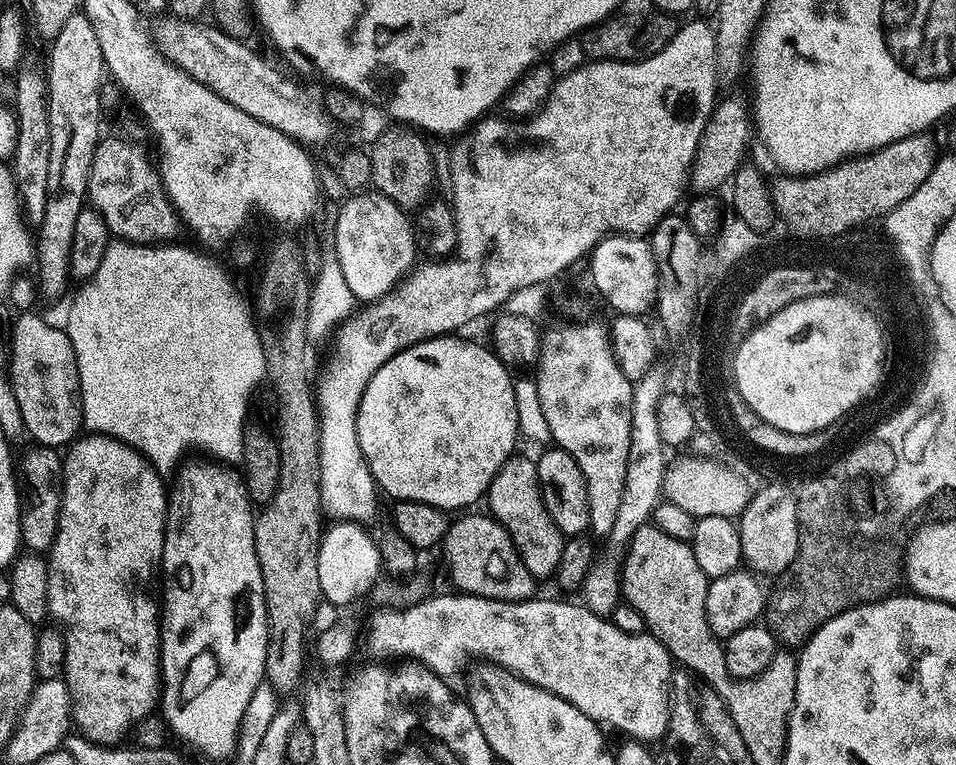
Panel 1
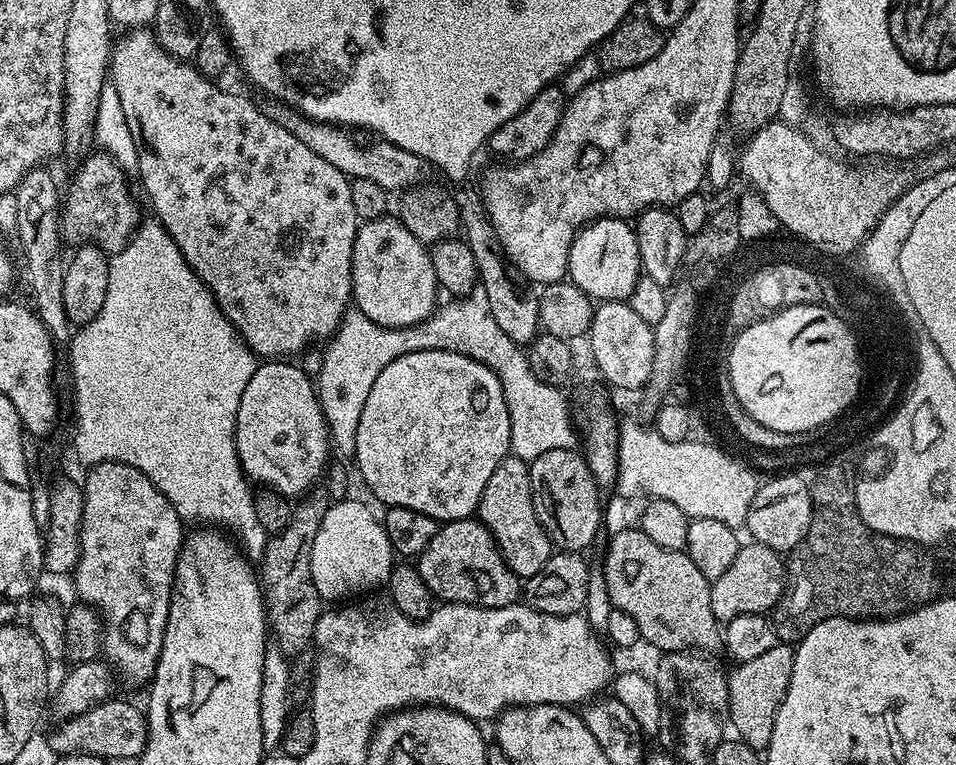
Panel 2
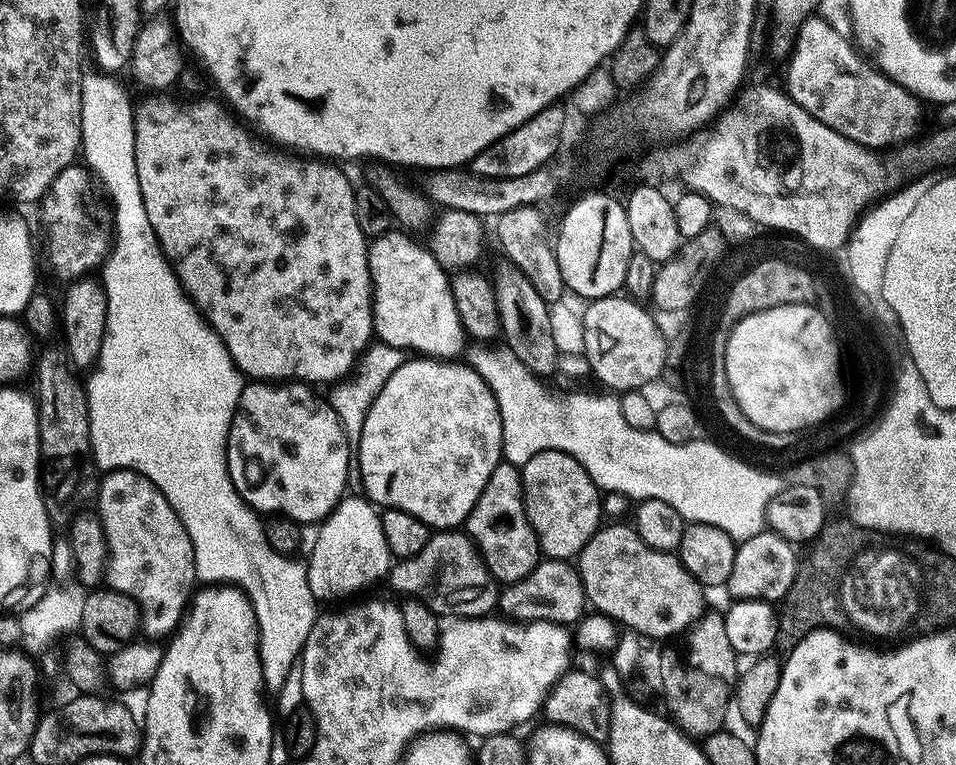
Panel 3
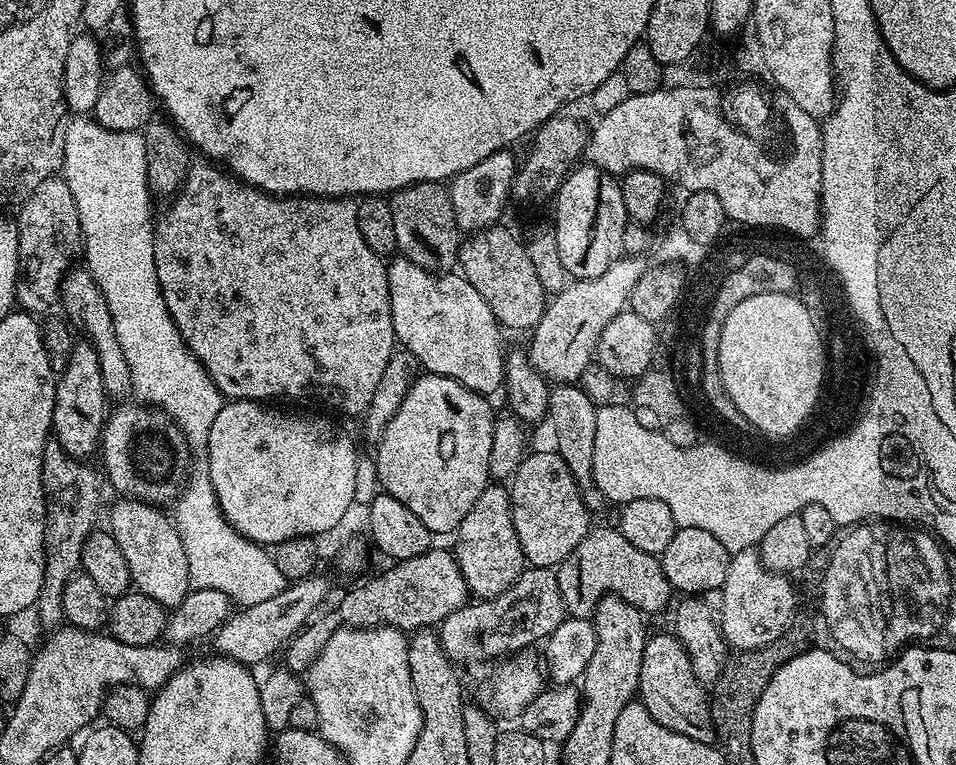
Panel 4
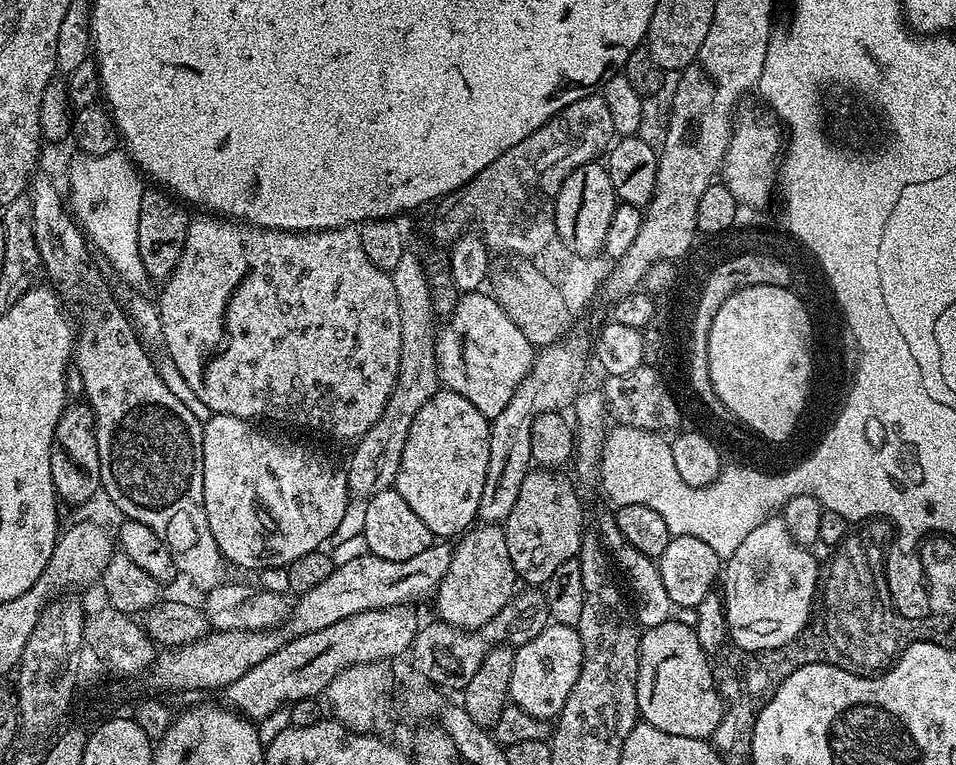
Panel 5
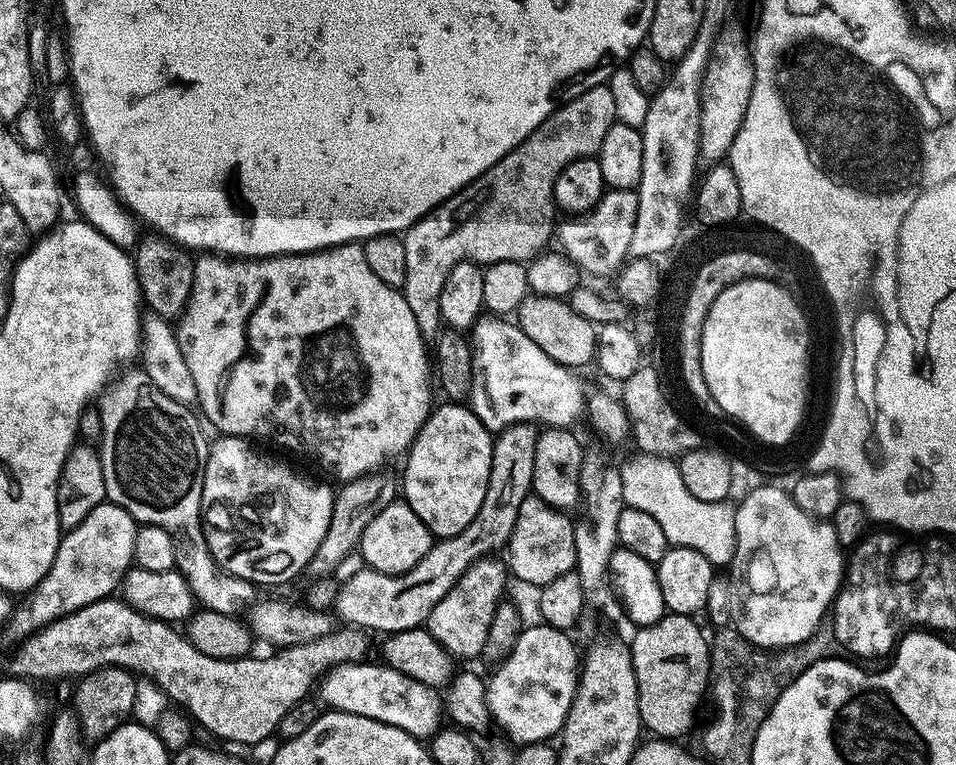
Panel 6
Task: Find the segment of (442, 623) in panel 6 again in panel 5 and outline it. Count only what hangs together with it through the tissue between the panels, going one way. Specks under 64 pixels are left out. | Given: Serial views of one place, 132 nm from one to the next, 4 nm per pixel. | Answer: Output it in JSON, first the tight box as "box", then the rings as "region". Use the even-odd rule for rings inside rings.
{"box":[434,523,518,630],"region":[[[481,523],[463,533],[458,543],[450,570],[434,593],[435,615],[455,628],[479,630],[512,601],[518,577],[510,562],[510,550],[506,550],[503,527]]]}

